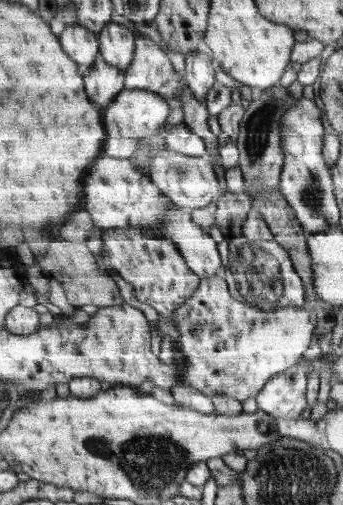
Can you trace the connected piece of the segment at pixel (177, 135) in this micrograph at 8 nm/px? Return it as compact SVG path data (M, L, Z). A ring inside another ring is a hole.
M185 122L170 126L166 142L168 149L179 154L201 157L208 155L205 140L193 132L193 129Z

